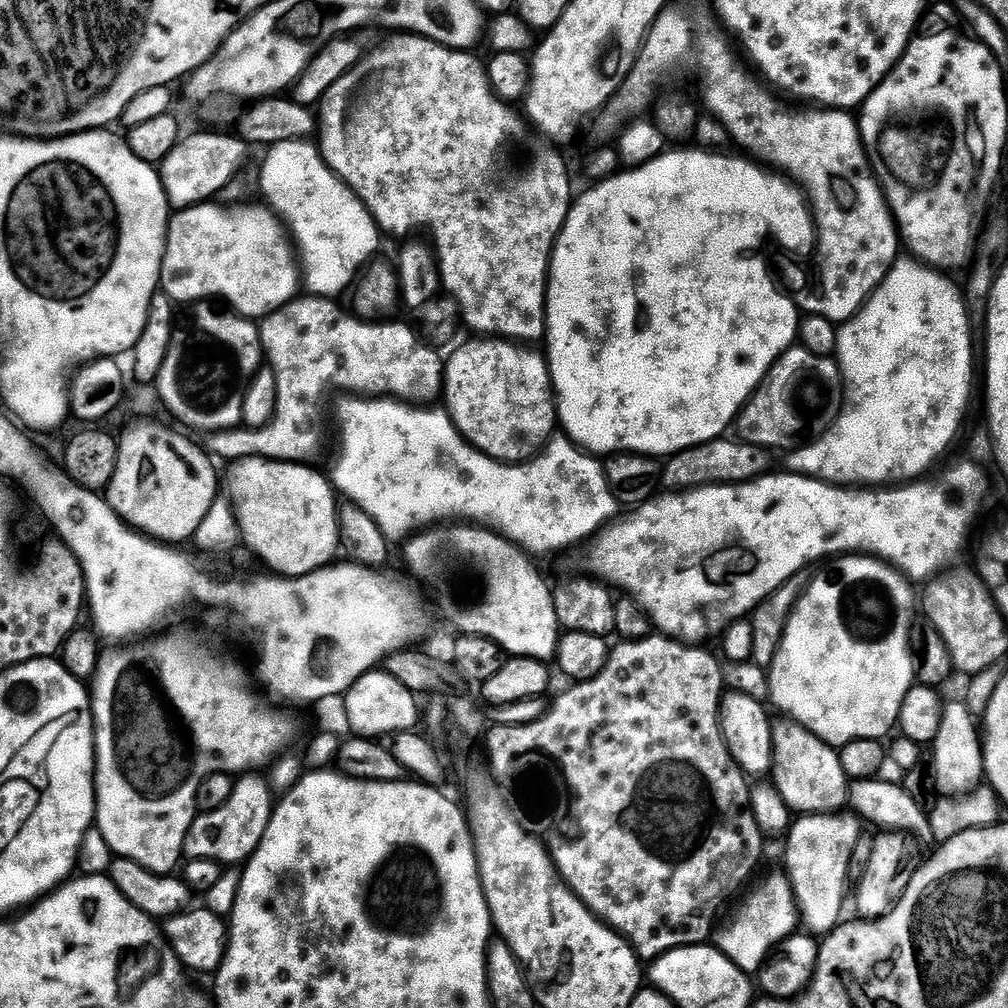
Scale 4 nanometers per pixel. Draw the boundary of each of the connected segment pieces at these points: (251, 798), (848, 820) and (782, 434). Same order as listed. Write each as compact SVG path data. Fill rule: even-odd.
M260 774L241 775L236 780L236 789L230 794L230 802L226 802L226 806L218 806L218 810L213 812L201 812L192 821L186 834L183 855L188 860L216 860L222 866L243 865L262 842L262 834L266 834L273 807L274 797L268 789L267 779Z
M847 811L818 812L815 814L804 814L793 819L787 833L788 845L784 848L783 871L792 883L792 893L796 899L799 919L802 921L809 933L827 934L841 923L840 910L844 904L844 886L846 876L850 873L852 855L855 844L859 842L862 835L862 821L859 815L849 814Z
M805 315L800 322L799 346L789 348L772 364L772 368L765 374L763 382L756 387L755 392L745 402L739 416L736 417L735 435L743 443L757 444L759 448L769 450L775 450L775 448L795 450L805 442L814 441L824 435L832 427L832 423L840 417L840 408L844 404L844 379L840 377L840 365L833 359L837 342L837 325L821 316Z

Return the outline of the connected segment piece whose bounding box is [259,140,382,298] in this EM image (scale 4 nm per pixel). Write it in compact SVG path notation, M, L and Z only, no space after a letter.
M286 140L284 142L278 142L271 145L267 149L268 152L264 156L264 164L259 165L260 170L260 191L261 197L265 196L267 207L271 208L281 221L286 225L287 231L290 233L291 239L294 241L295 247L298 249L298 260L302 265L302 284L305 289L311 295L314 296L327 296L329 298L339 297L339 292L344 292L353 285L353 282L357 279L357 276L361 273L361 270L375 257L375 252L380 248L380 239L382 239L382 233L379 228L376 227L376 219L368 213L368 208L364 205L359 198L354 194L354 190L350 190L346 184L342 182L342 178L338 178L338 174L334 174L334 170L327 162L324 161L324 155L319 150L319 147L315 143L308 140Z

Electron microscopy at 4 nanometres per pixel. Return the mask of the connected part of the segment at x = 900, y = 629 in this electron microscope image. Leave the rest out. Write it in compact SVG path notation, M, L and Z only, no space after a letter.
M848 554L843 558L836 558L831 561L812 580L808 592L799 593L796 609L790 614L788 625L784 631L784 640L778 646L778 654L774 658L771 668L767 669L768 692L772 695L771 707L777 708L777 713L783 714L787 719L797 720L806 730L810 730L820 740L833 746L840 744L852 744L855 740L880 740L891 728L897 727L902 702L906 694L914 686L916 680L916 669L912 666L912 650L910 647L910 637L912 635L912 588L913 585L901 573L897 572L891 564L885 564L882 560L877 560L875 556L867 554Z

